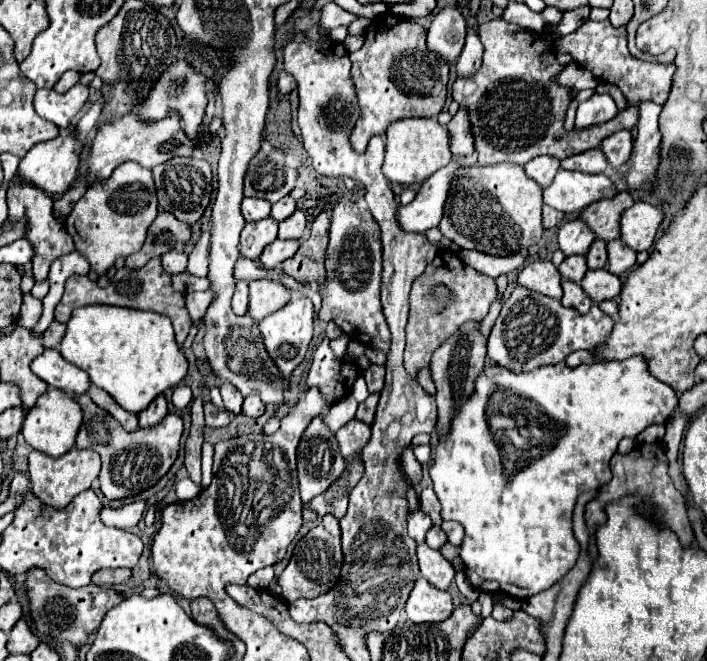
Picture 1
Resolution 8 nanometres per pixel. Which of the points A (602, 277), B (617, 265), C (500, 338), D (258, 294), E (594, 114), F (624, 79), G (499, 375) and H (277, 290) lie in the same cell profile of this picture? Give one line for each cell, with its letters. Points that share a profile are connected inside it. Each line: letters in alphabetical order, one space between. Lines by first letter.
A
B
C
D H
E
F
G

